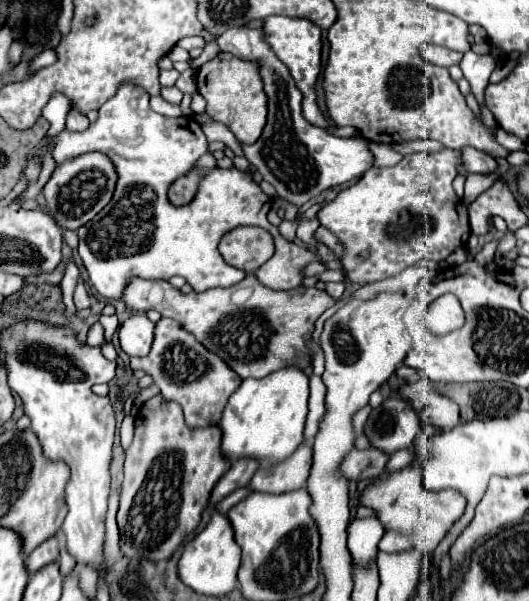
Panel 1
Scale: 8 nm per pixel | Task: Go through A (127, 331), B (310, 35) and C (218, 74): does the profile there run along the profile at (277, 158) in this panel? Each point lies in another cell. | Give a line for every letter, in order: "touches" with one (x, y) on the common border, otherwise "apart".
A: apart
B: touches (293, 80)
C: touches (263, 90)

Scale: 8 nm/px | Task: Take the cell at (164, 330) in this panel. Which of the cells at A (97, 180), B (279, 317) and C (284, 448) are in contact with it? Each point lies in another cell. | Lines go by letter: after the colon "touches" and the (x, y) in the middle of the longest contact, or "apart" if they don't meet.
A: apart
B: touches (203, 345)
C: touches (227, 402)

